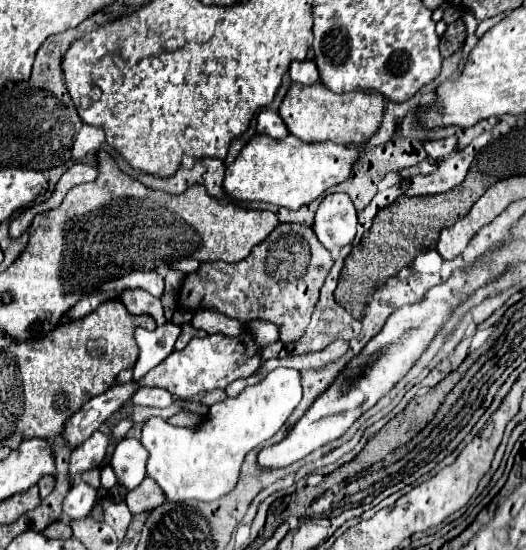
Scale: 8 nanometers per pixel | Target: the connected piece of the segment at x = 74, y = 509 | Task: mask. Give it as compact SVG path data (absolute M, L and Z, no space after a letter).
M77 480L69 494L65 496L65 502L63 502L63 514L69 516L71 520L77 520L77 518L87 518L95 506L95 500L97 500L97 490L93 486L89 486L87 482L83 480Z

